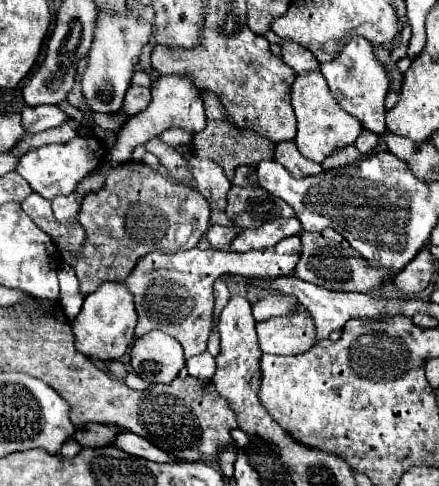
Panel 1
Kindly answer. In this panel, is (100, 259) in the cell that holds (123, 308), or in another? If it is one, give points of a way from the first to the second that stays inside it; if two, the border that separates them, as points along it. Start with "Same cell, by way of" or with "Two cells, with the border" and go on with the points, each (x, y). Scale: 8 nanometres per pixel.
Two cells, with the border (86, 295), (92, 294), (95, 290), (97, 290), (97, 288), (99, 288), (99, 286), (102, 286), (105, 282), (124, 283)

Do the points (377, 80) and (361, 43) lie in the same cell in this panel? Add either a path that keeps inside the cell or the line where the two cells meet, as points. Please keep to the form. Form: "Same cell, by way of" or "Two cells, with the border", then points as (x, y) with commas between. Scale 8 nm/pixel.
Same cell, by way of (369, 62)

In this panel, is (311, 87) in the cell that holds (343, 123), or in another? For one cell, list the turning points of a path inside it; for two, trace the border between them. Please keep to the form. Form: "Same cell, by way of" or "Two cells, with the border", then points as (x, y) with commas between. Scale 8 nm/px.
Same cell, by way of (329, 103)

